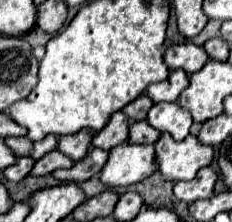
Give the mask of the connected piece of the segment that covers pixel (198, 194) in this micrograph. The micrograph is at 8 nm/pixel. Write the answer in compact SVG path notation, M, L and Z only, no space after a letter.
M200 168L196 178L188 180L188 182L176 182L174 184L174 196L182 202L196 202L200 198L210 198L214 192L214 184L216 184L216 172L212 172L210 168Z

